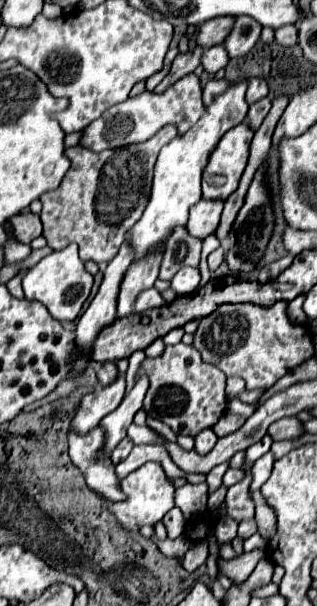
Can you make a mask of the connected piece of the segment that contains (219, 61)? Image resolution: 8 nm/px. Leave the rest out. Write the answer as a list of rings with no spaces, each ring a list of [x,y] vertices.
[[[223,44],[211,46],[209,50],[203,52],[203,58],[201,58],[201,64],[203,64],[205,72],[211,72],[211,74],[215,74],[217,70],[225,68],[227,62],[229,62],[229,54],[225,54],[225,46]]]

